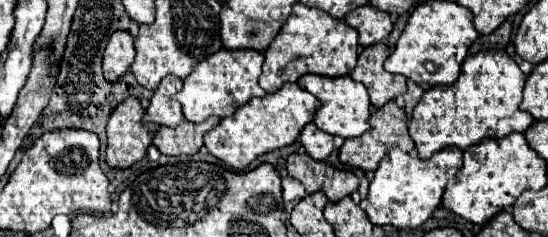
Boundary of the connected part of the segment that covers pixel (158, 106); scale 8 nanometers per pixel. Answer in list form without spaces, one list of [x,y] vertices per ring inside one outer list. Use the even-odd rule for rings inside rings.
[[[165,76],[159,84],[159,88],[153,92],[151,104],[143,116],[143,124],[159,124],[159,126],[179,126],[183,122],[181,104],[173,100],[173,94],[177,94],[183,88],[183,80],[177,76]]]

